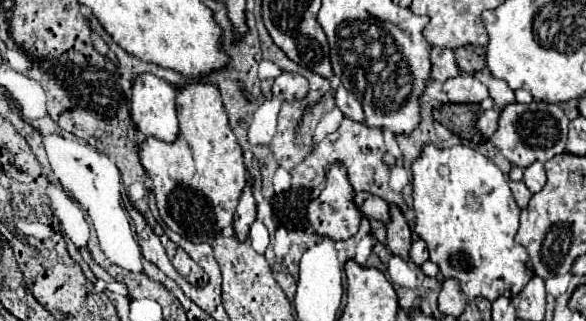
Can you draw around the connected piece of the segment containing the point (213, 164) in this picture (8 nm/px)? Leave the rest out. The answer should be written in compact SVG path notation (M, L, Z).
M192 82L182 88L176 96L178 118L180 118L180 136L174 144L166 144L162 140L146 138L140 146L140 162L152 178L152 192L156 196L156 204L162 220L170 230L180 234L190 242L208 242L216 238L226 226L232 226L232 216L238 206L242 188L246 186L246 166L242 160L242 148L230 130L226 110L222 106L222 98L216 86Z

